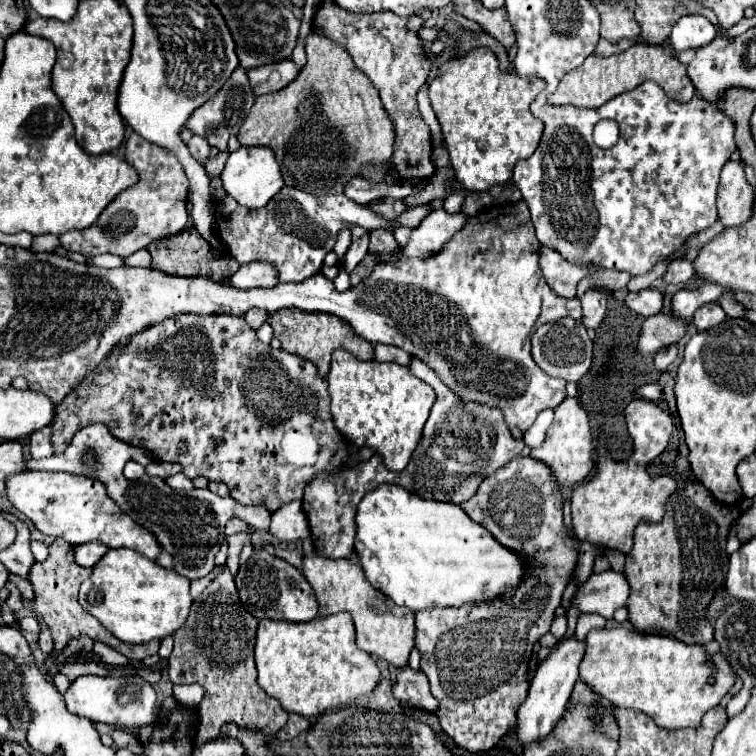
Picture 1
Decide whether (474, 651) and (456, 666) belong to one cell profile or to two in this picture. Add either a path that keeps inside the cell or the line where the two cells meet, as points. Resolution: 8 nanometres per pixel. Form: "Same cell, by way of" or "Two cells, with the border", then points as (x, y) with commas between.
Same cell, by way of (463, 656)

